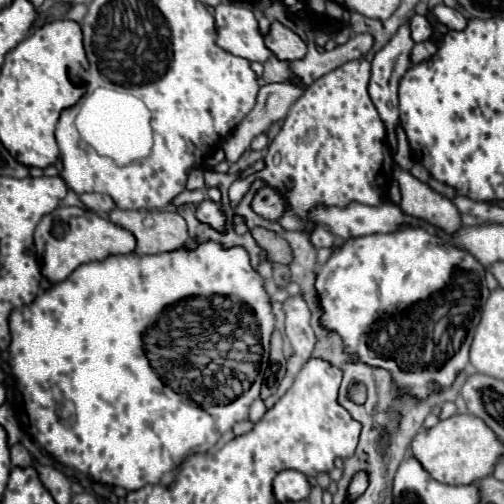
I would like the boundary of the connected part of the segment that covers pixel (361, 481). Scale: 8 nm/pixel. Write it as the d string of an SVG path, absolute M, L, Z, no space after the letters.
M362 471L356 473L354 479L352 479L352 483L350 483L350 489L348 489L348 499L354 499L354 497L362 495L364 489L366 489L366 485L368 485L368 477L366 477L366 473L362 473Z

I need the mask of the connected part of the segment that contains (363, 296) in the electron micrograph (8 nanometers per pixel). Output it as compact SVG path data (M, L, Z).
M402 225L394 233L358 237L342 243L342 247L318 267L316 289L324 309L322 325L342 335L350 355L388 369L394 377L394 385L424 399L432 393L428 387L430 381L446 389L452 385L456 373L468 365L468 349L480 323L482 305L490 295L484 273L486 269L470 253L446 243L444 237L426 233L422 227Z

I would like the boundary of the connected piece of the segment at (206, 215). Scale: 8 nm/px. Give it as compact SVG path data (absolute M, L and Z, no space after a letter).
M204 199L204 201L198 205L196 217L198 217L200 221L208 223L210 227L218 229L218 231L224 231L224 213L222 213L220 205L216 205L214 201L210 201L210 199Z

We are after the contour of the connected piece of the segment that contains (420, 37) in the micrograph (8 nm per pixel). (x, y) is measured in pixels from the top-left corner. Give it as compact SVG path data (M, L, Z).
M414 13L414 15L408 19L408 23L410 23L410 35L412 35L412 39L414 39L416 43L430 39L432 27L430 27L430 23L428 23L428 19L426 19L424 15Z

